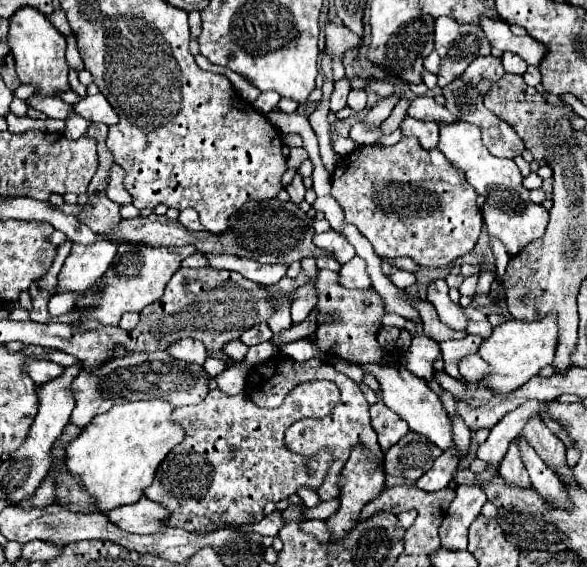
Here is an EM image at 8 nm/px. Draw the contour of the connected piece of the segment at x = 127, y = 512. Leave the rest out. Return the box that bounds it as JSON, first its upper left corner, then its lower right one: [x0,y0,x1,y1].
[107,497,167,533]

